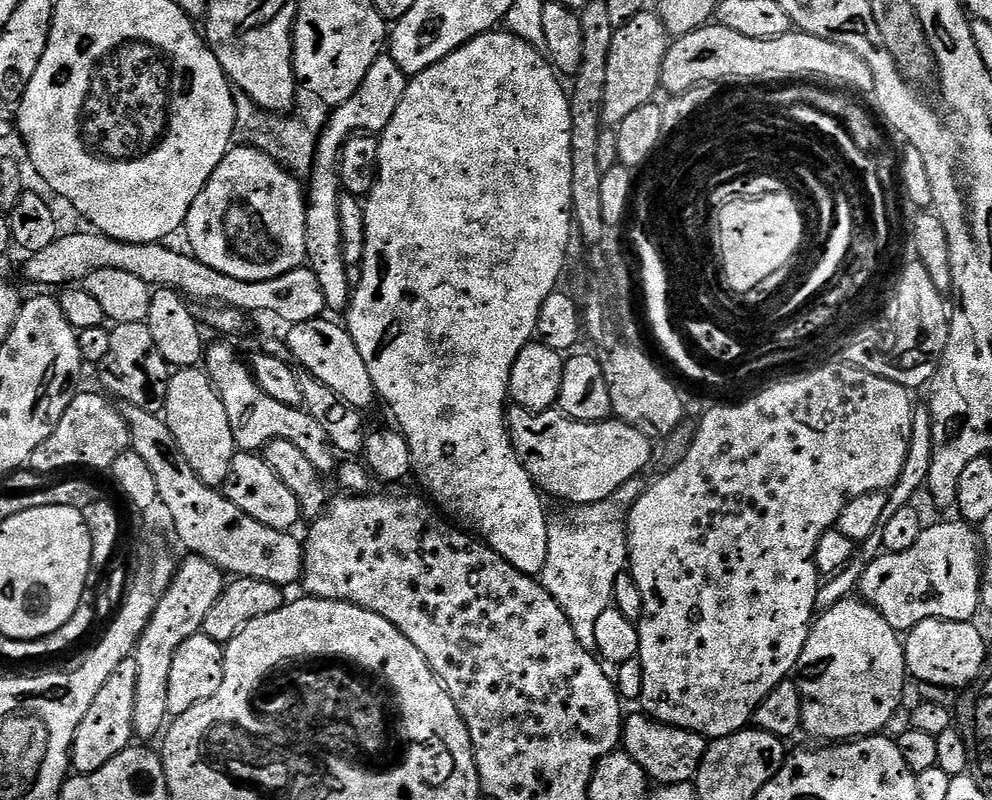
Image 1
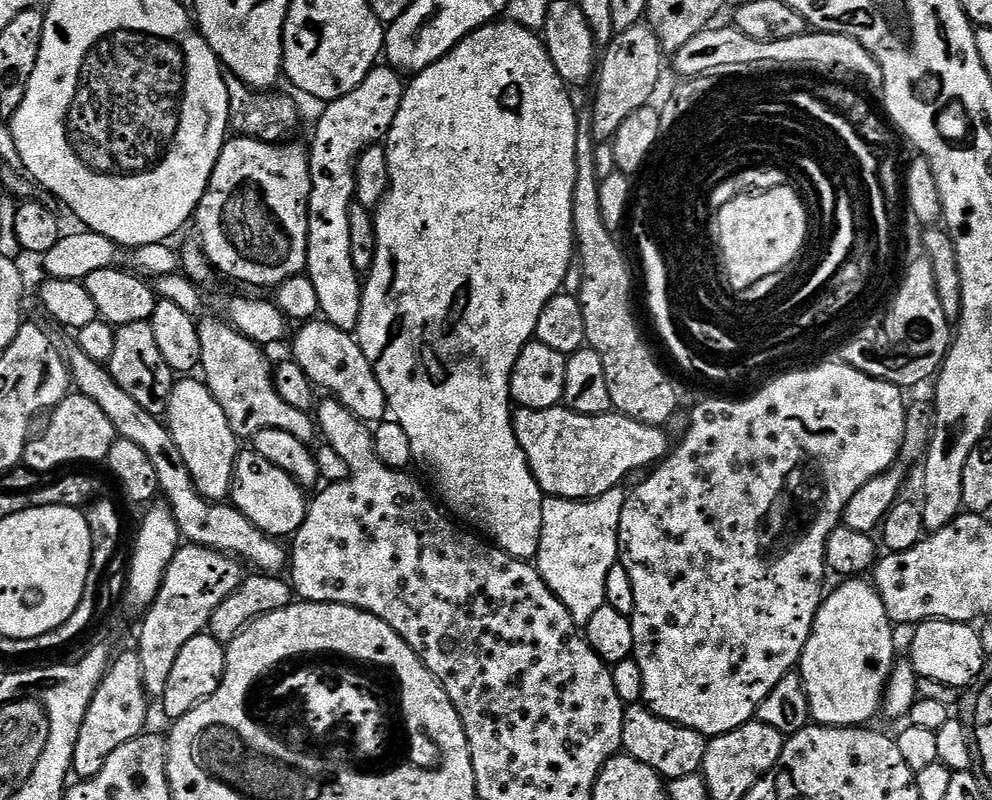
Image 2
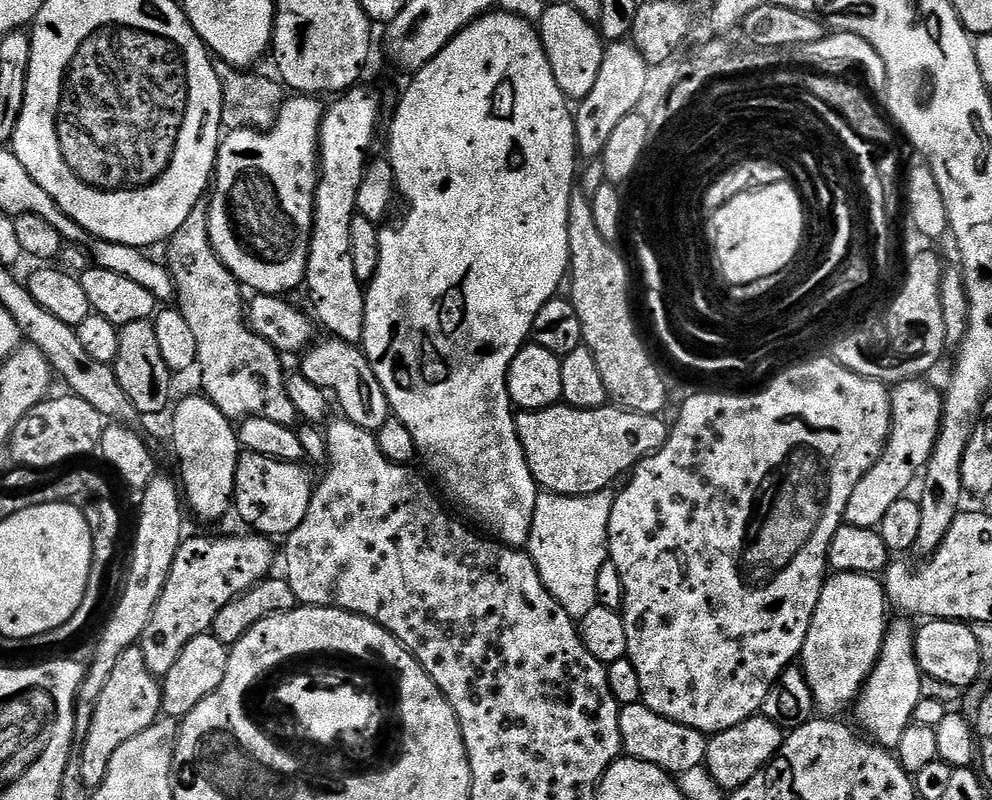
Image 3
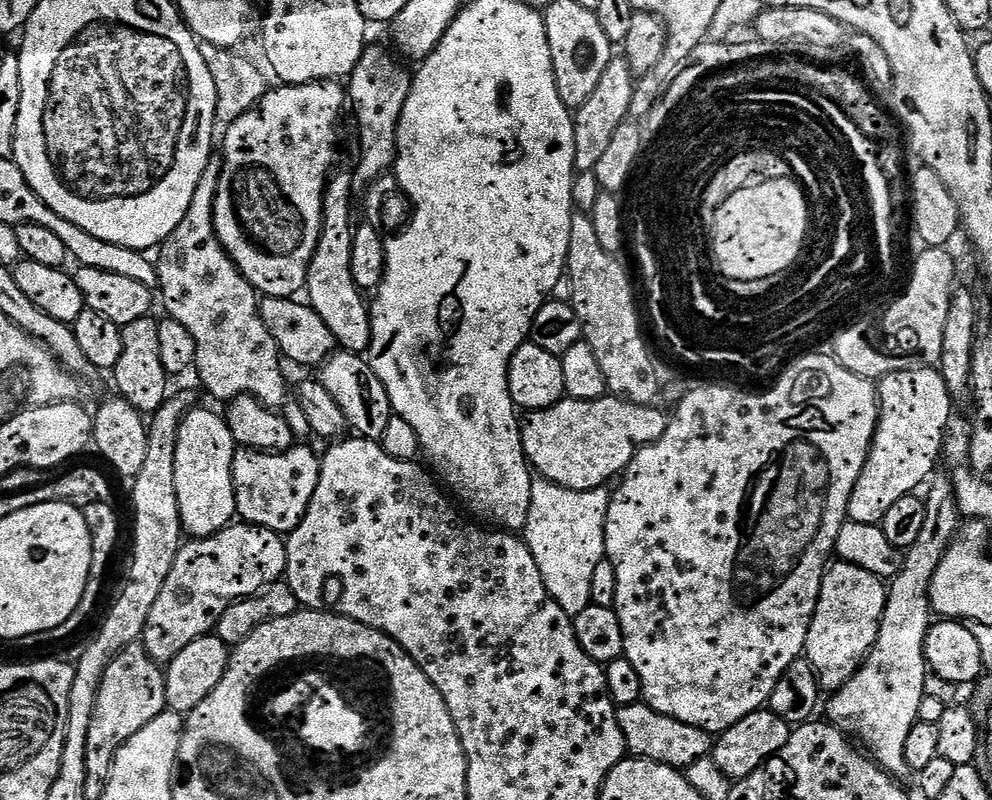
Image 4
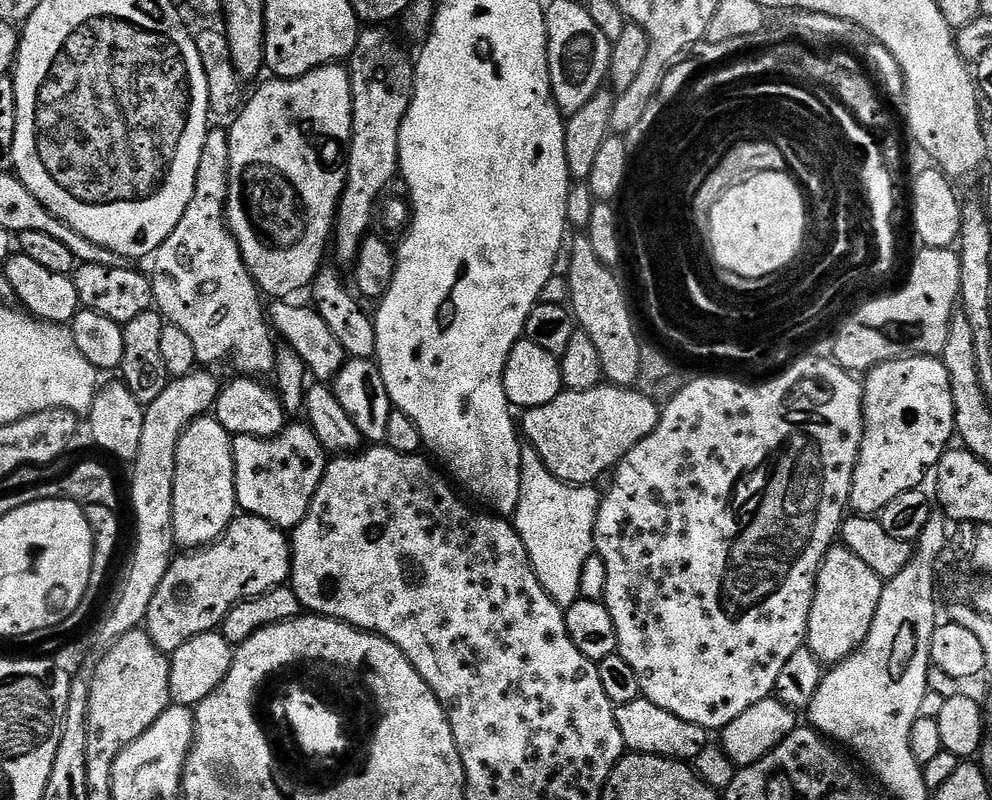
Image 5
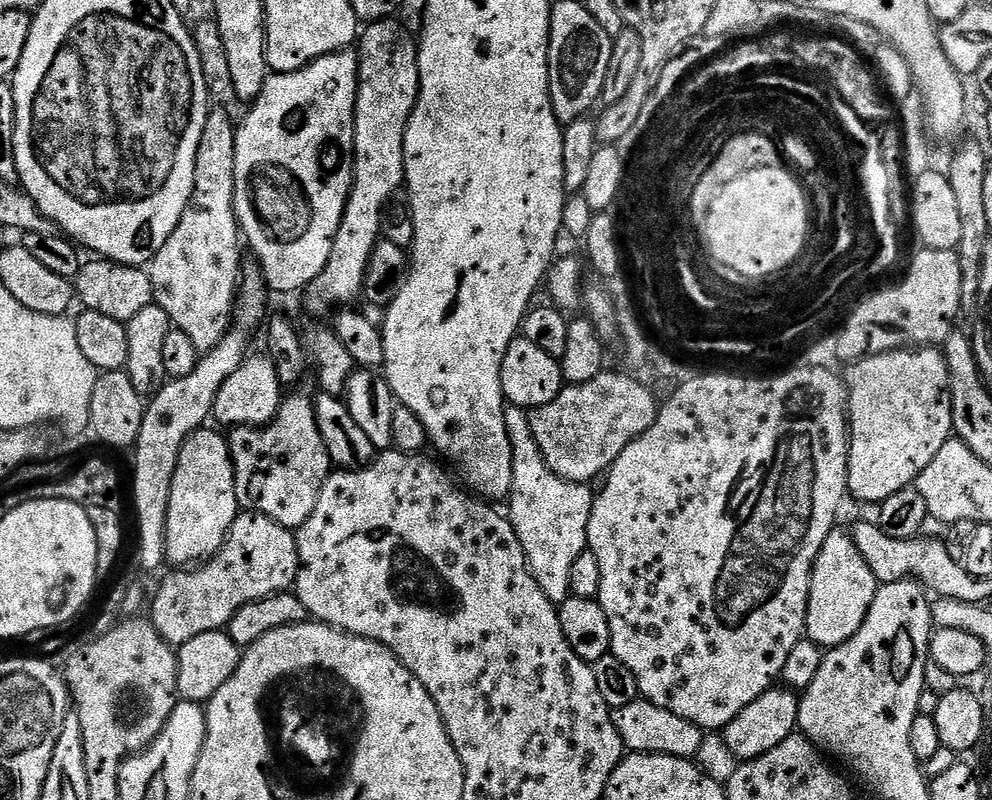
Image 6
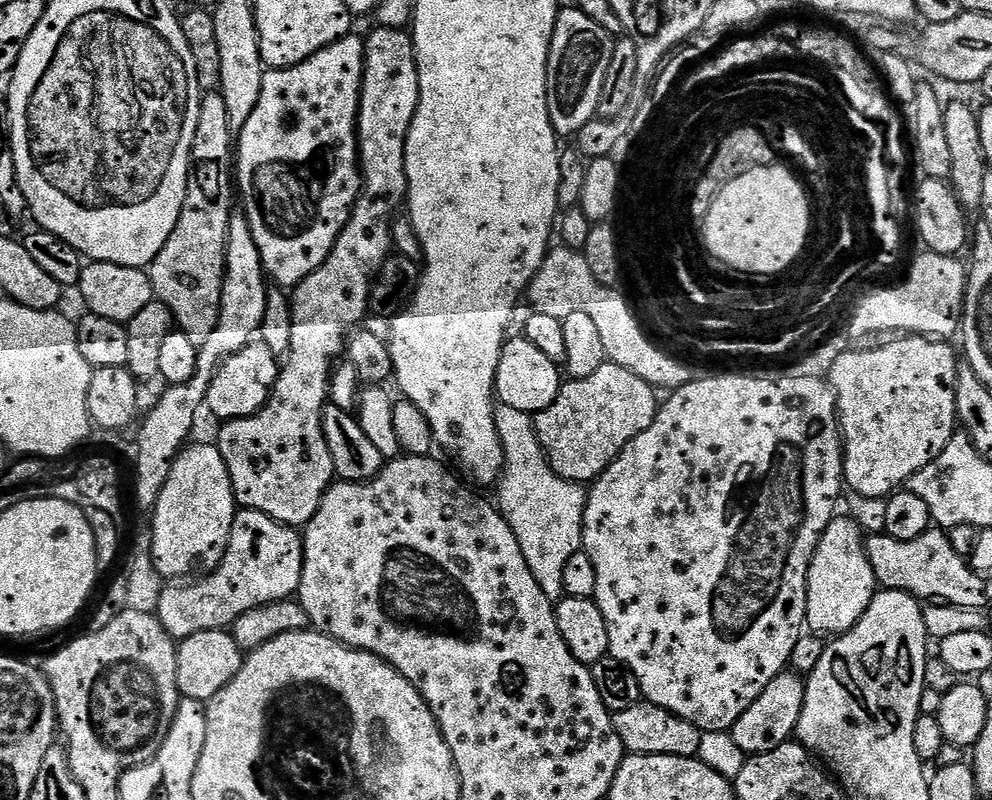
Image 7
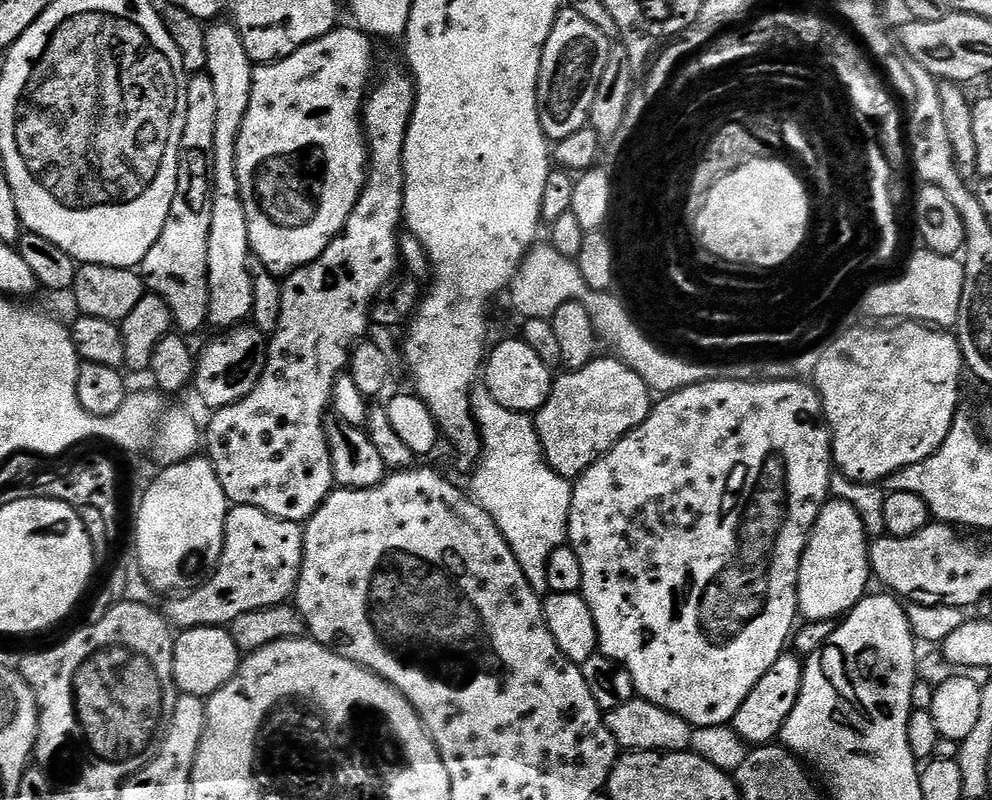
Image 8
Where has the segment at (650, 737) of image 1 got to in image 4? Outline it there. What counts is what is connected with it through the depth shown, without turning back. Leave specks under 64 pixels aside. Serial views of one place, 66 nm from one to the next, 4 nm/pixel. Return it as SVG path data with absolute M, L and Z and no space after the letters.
M643 702L623 705L616 717L624 735L625 749L641 761L653 760L671 768L687 770L694 762L705 759L714 747L713 737L698 726L678 722Z

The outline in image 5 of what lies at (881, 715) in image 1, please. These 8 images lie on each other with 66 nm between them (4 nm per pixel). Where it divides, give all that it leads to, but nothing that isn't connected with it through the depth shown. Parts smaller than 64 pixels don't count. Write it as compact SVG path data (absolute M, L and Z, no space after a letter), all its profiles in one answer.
M834 546L826 554L816 579L814 602L810 606L808 639L806 647L820 659L821 665L840 664L859 648L860 643L870 634L878 602L882 598L885 581L858 558L849 548Z

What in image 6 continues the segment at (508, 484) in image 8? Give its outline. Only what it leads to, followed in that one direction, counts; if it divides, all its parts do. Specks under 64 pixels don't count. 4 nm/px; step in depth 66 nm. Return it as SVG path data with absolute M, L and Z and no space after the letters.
M505 407L504 418L512 447L512 495L506 504L509 512L507 515L511 519L512 528L518 534L518 542L522 542L522 550L528 559L528 569L532 571L532 577L538 582L542 594L546 594L552 604L559 606L569 599L570 574L574 562L588 546L594 492L588 484L573 484L572 481L563 480L561 476L552 473L540 453L538 442L532 436L532 421L525 409Z

